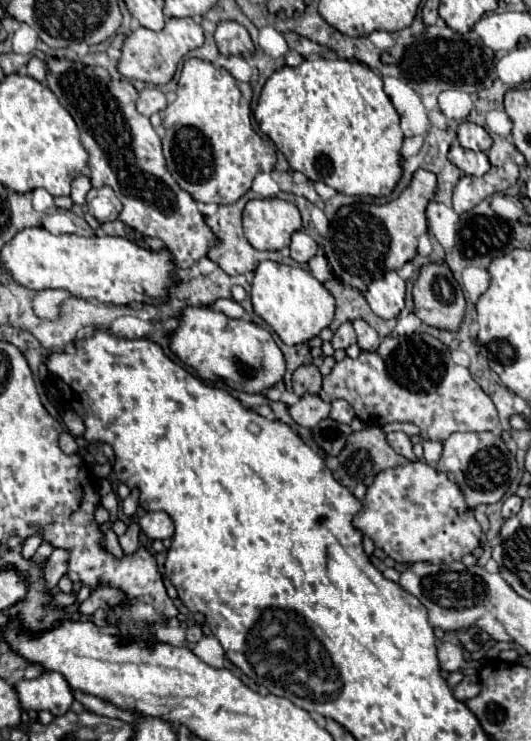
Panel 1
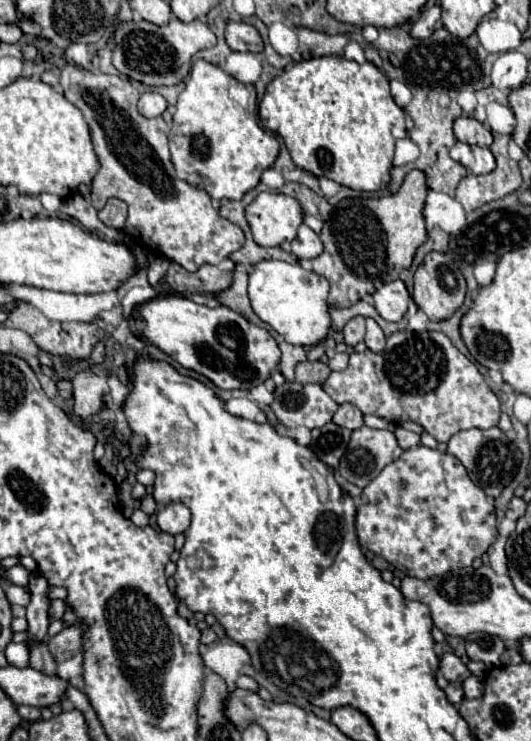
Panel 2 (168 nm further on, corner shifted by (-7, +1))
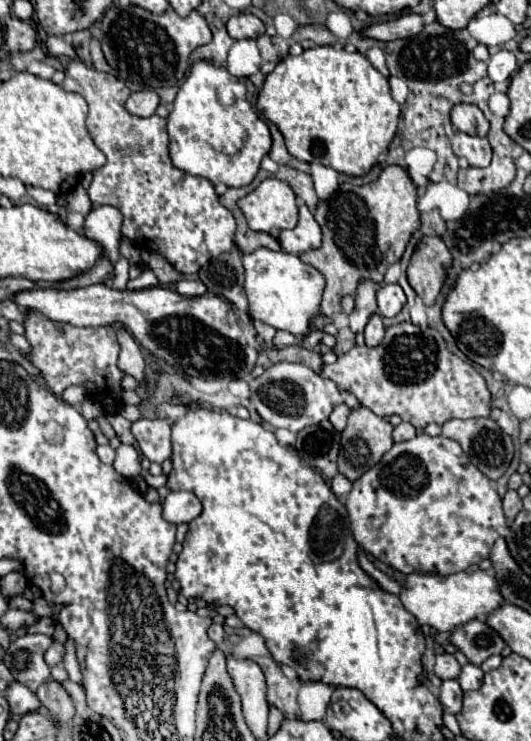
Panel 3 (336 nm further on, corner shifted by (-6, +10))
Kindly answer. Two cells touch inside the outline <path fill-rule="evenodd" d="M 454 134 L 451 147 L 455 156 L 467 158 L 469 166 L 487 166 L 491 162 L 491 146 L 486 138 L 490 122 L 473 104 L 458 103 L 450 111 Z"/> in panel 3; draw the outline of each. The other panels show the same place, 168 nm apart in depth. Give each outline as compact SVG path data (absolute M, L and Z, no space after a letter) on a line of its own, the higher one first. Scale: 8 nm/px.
M458 103L450 111L450 119L454 131L486 138L490 129L490 122L483 112L473 104Z
M454 131L450 141L455 156L467 158L469 166L487 166L490 164L491 146L489 146L487 138Z

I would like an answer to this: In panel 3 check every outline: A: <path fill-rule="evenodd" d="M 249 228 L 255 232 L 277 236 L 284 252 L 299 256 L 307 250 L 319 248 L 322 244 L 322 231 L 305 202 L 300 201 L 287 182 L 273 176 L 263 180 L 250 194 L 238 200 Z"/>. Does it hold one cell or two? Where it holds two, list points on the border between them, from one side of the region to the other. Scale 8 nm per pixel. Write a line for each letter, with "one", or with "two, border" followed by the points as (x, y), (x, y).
A: two, border (299, 200), (297, 202), (296, 223), (293, 227), (281, 230), (277, 235)

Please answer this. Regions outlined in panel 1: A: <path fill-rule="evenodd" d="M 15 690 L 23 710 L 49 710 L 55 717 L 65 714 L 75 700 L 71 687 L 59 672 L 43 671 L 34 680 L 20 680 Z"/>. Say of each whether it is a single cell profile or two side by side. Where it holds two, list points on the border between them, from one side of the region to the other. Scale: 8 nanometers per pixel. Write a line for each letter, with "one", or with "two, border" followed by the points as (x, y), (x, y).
A: one

